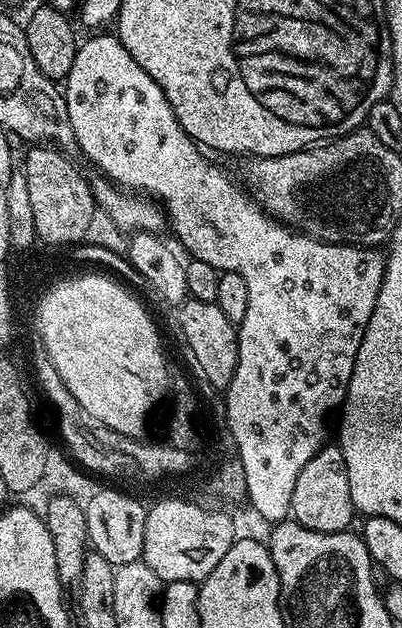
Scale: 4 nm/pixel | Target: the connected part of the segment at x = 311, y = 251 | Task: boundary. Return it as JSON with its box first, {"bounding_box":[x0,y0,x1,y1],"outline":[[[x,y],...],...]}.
{"bounding_box":[64,31,386,523],"outline":[[[102,31],[97,35],[83,40],[76,51],[76,59],[72,59],[72,71],[64,82],[64,96],[68,107],[68,119],[72,123],[74,132],[74,144],[82,153],[98,168],[97,172],[105,177],[107,181],[113,181],[115,185],[131,191],[141,191],[151,198],[157,199],[166,215],[169,228],[174,228],[178,236],[177,244],[190,252],[189,256],[195,261],[212,263],[212,267],[224,273],[235,273],[244,278],[248,286],[248,315],[244,315],[238,331],[238,362],[236,363],[236,375],[232,375],[232,383],[224,391],[226,397],[226,425],[230,428],[230,437],[234,440],[236,455],[244,465],[245,478],[247,479],[248,505],[251,505],[264,520],[269,523],[277,523],[290,517],[290,504],[292,503],[292,490],[296,488],[296,478],[300,475],[304,463],[316,455],[323,445],[327,444],[326,420],[330,412],[337,410],[346,398],[348,383],[352,379],[352,367],[356,363],[356,351],[360,351],[360,343],[364,339],[364,331],[368,331],[368,319],[372,319],[372,311],[376,307],[376,299],[380,295],[380,283],[384,283],[384,271],[386,270],[386,255],[381,248],[363,247],[360,245],[333,245],[327,241],[318,241],[307,233],[299,233],[291,229],[289,225],[281,224],[274,220],[269,213],[265,212],[261,205],[250,196],[249,192],[241,184],[238,185],[218,165],[210,165],[197,141],[190,138],[180,127],[160,83],[124,51],[124,47],[118,42],[113,32]]]}

